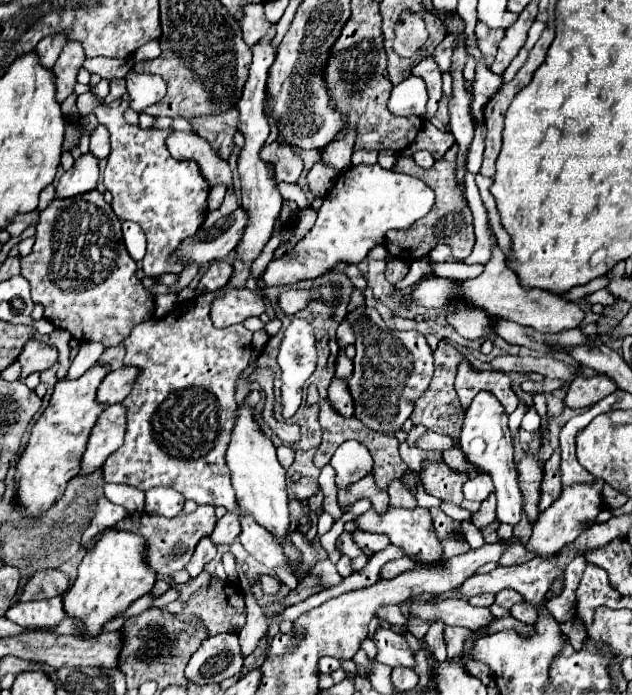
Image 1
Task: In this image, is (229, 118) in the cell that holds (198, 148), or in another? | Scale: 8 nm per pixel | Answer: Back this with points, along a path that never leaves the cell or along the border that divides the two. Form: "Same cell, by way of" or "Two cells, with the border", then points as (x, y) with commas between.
Two cells, with the border (194, 132), (196, 135), (203, 137), (212, 146), (212, 149), (220, 154), (220, 157), (228, 160)

